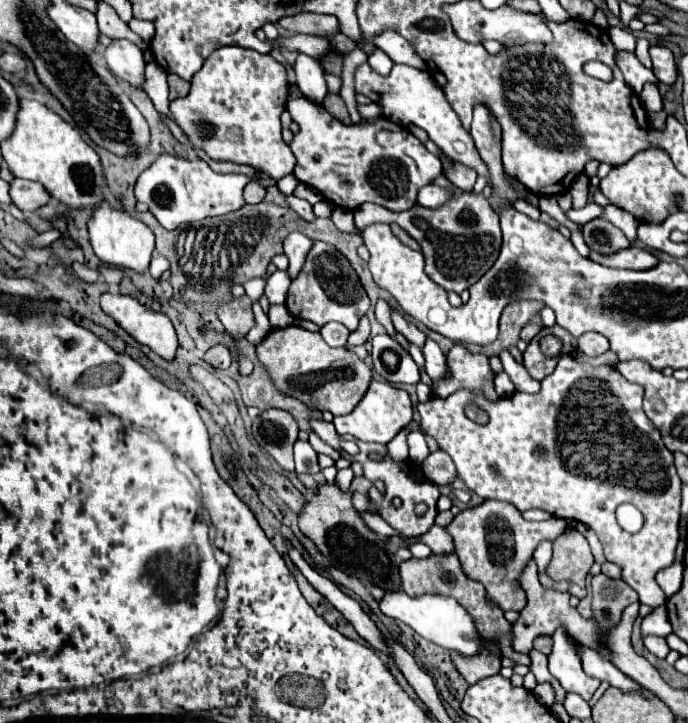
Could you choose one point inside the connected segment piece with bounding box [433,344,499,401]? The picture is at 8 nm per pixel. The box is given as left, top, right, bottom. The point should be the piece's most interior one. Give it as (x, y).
(468, 370)

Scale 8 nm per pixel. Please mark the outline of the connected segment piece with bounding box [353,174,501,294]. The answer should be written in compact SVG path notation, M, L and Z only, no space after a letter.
M439 174L433 180L433 184L441 188L451 188L451 198L443 206L425 208L415 204L405 212L389 212L387 208L381 208L377 204L363 204L361 208L353 210L355 224L357 228L365 228L375 222L399 224L411 238L419 242L421 252L425 256L427 276L435 284L443 286L447 292L461 294L463 290L469 290L495 264L499 256L501 250L499 216L493 212L483 194L459 190L443 174Z

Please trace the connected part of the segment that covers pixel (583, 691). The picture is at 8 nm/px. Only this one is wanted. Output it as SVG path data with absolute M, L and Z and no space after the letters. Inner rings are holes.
M557 628L553 640L555 644L549 656L549 672L561 682L567 692L575 692L583 700L591 700L601 682L583 672L577 648L571 640L565 638L565 628Z

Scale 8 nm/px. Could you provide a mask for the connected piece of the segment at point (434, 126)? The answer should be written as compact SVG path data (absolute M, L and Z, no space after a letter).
M365 62L365 64L359 64L357 70L355 70L355 92L371 98L377 106L381 106L383 116L387 120L393 120L393 122L397 122L401 126L417 124L419 128L427 130L429 138L449 158L477 170L477 174L481 174L481 176L489 178L489 170L487 170L485 162L481 160L471 136L463 130L463 126L459 122L459 116L455 114L455 110L447 102L447 98L441 92L439 84L435 82L433 76L429 76L429 72L409 68L409 66L403 66L403 64L395 64L389 76L381 76Z

